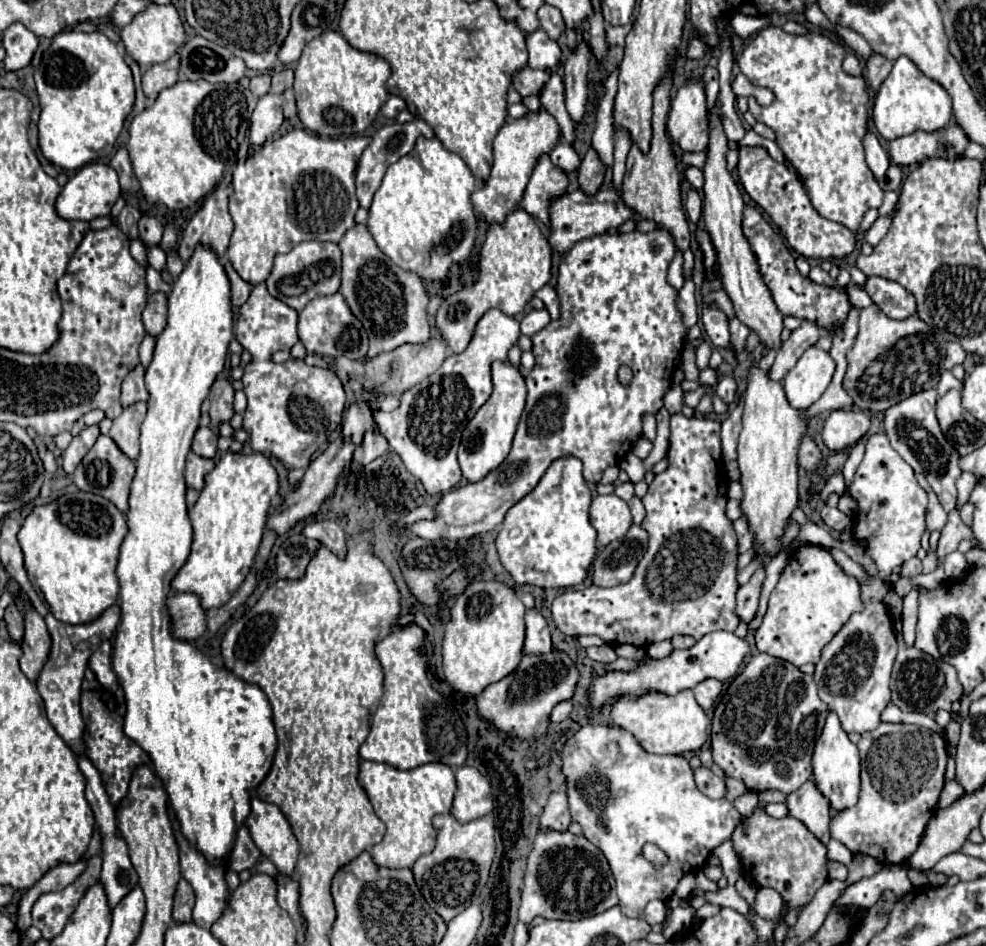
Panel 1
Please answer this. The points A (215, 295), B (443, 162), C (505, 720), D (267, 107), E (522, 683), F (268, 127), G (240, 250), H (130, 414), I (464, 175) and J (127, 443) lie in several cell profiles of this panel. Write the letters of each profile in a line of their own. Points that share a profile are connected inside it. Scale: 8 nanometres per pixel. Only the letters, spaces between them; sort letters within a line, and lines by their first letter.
A
B I
C E
D F
G
H J

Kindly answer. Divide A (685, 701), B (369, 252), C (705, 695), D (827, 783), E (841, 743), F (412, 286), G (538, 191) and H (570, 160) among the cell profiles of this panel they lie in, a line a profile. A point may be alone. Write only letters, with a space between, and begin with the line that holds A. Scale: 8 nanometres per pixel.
A
B F
C
D E
G
H

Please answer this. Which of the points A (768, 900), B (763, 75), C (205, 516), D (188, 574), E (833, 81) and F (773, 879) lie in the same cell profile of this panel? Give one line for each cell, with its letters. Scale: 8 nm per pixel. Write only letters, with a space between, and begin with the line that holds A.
A
B E
C D
F

